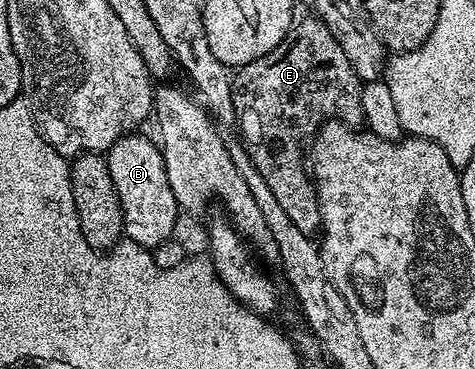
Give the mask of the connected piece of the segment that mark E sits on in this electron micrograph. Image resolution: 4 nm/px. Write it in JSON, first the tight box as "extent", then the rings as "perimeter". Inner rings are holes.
{"extent":[231,18,365,237],"perimeter":[[[298,18],[285,34],[284,41],[275,45],[271,53],[263,53],[263,57],[255,57],[255,61],[232,72],[231,101],[235,105],[236,130],[241,130],[240,142],[255,169],[259,169],[259,177],[267,181],[275,201],[279,201],[279,205],[287,212],[288,219],[305,235],[313,237],[320,232],[321,214],[317,186],[307,166],[307,144],[321,128],[321,124],[328,120],[338,118],[348,127],[357,129],[364,124],[365,118],[361,100],[363,81],[355,69],[351,69],[351,61],[347,61],[331,29],[327,29],[321,19],[308,18]]]}

